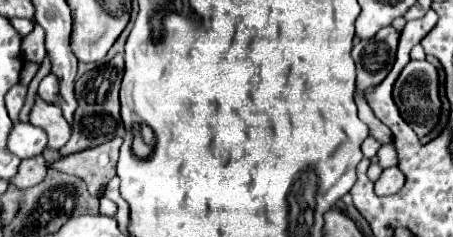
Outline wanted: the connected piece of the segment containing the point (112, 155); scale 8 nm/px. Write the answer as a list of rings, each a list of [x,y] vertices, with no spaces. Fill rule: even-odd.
[[[114,138],[96,148],[88,148],[88,150],[70,154],[66,158],[60,158],[58,162],[50,166],[60,172],[82,178],[88,186],[88,192],[94,198],[102,198],[108,182],[116,176],[116,162],[118,162],[120,146],[122,146],[122,138]]]

